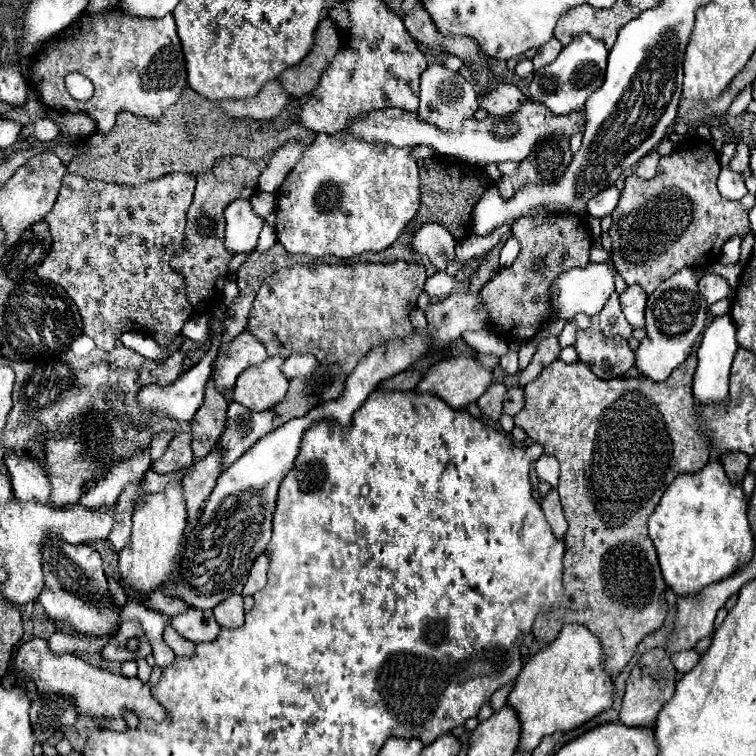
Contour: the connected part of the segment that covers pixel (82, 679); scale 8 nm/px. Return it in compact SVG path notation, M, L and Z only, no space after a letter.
M33 637L31 641L23 643L13 659L13 675L17 681L27 683L33 681L37 685L39 695L63 695L71 699L79 711L79 715L95 717L95 719L119 719L127 711L135 713L137 717L147 717L153 721L165 721L167 711L163 705L151 695L151 687L137 677L129 679L107 669L95 667L83 661L79 655L65 653L57 655L49 649L47 639Z

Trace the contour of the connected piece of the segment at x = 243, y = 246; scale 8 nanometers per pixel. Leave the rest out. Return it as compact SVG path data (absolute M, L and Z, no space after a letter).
M235 199L225 209L227 231L225 231L225 245L231 253L253 251L257 245L259 231L263 227L263 217L259 217L249 199Z

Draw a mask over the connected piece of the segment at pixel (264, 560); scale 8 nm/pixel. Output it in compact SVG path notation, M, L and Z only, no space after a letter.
M261 553L255 559L253 567L251 567L249 581L247 581L245 589L243 589L243 595L245 597L247 595L255 595L257 591L261 591L265 587L265 583L267 583L267 569L269 569L269 557L267 557L267 553Z

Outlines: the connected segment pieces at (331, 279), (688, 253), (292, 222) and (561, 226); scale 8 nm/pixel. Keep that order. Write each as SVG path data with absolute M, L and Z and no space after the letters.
M355 263L355 265L295 265L279 269L267 277L255 297L247 331L255 333L265 343L267 353L287 359L293 353L311 353L319 363L337 363L345 373L351 373L359 359L369 349L383 345L385 341L405 339L413 333L409 313L415 309L419 295L423 293L425 267L419 263Z
M687 139L679 143L671 155L659 159L657 175L653 179L643 181L637 175L629 175L625 179L625 189L621 193L619 205L613 211L613 225L609 229L609 235L613 241L611 261L615 263L617 273L627 285L637 283L647 295L651 295L661 285L661 281L665 281L667 277L671 277L671 273L677 273L687 265L707 267L717 263L725 241L729 241L733 235L743 237L751 231L747 209L739 201L729 201L719 195L715 185L717 175L719 159L711 143L703 139Z
M317 133L313 145L303 151L299 163L277 191L277 239L289 253L307 253L311 257L335 255L347 259L363 251L383 251L415 217L419 183L419 167L407 147L339 141L335 135Z
M553 215L547 221L535 221L535 217L519 217L513 223L513 235L521 243L521 253L513 265L503 267L481 291L481 301L487 309L491 327L513 339L531 339L553 315L549 303L549 287L563 271L589 263L591 235L585 221L579 215Z

